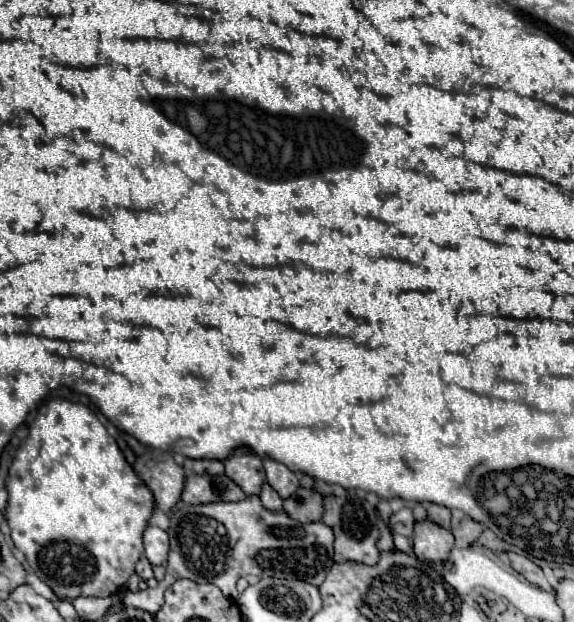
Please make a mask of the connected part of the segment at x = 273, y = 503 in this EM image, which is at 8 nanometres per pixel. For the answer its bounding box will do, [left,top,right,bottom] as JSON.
[260,483,282,511]

